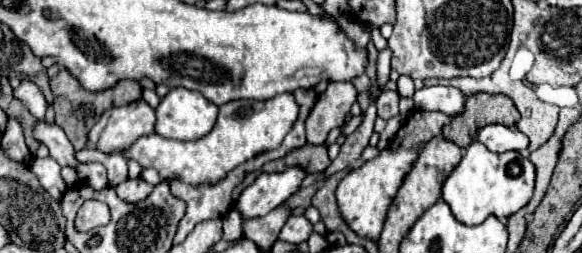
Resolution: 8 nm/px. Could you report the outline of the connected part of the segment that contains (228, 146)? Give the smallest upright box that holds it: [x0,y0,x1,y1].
[123,93,299,185]

